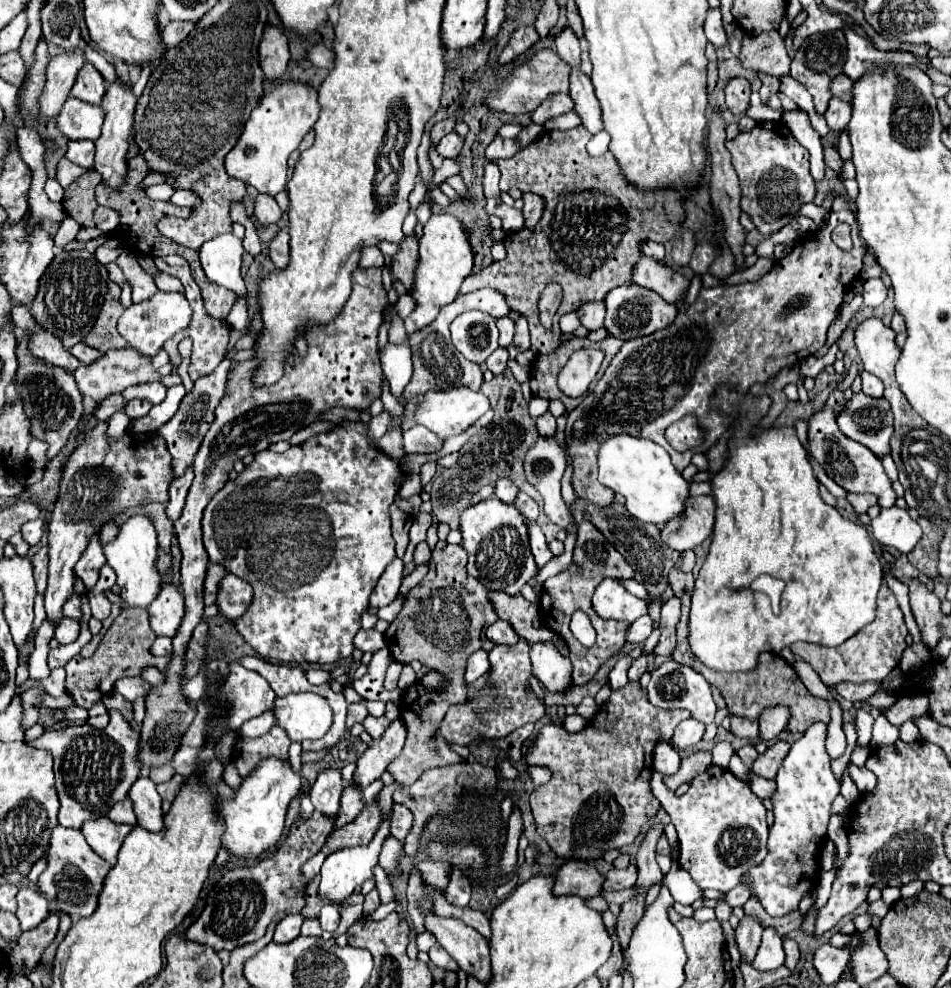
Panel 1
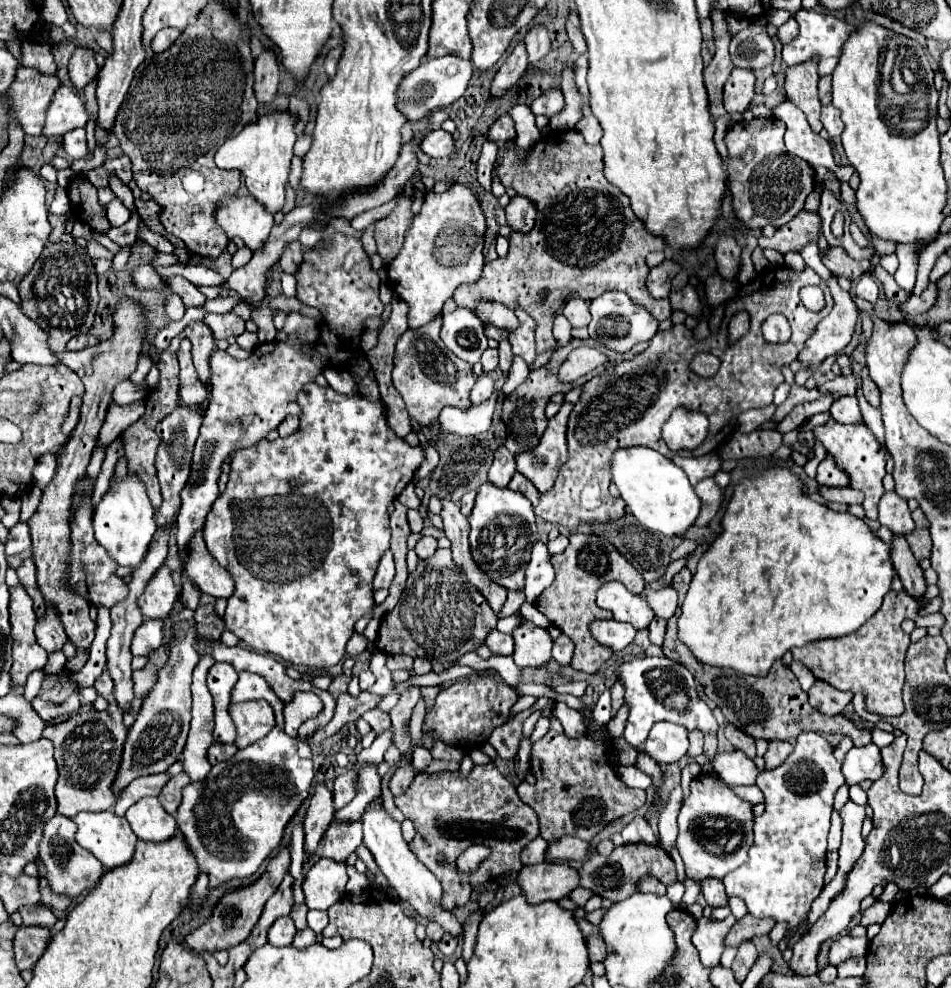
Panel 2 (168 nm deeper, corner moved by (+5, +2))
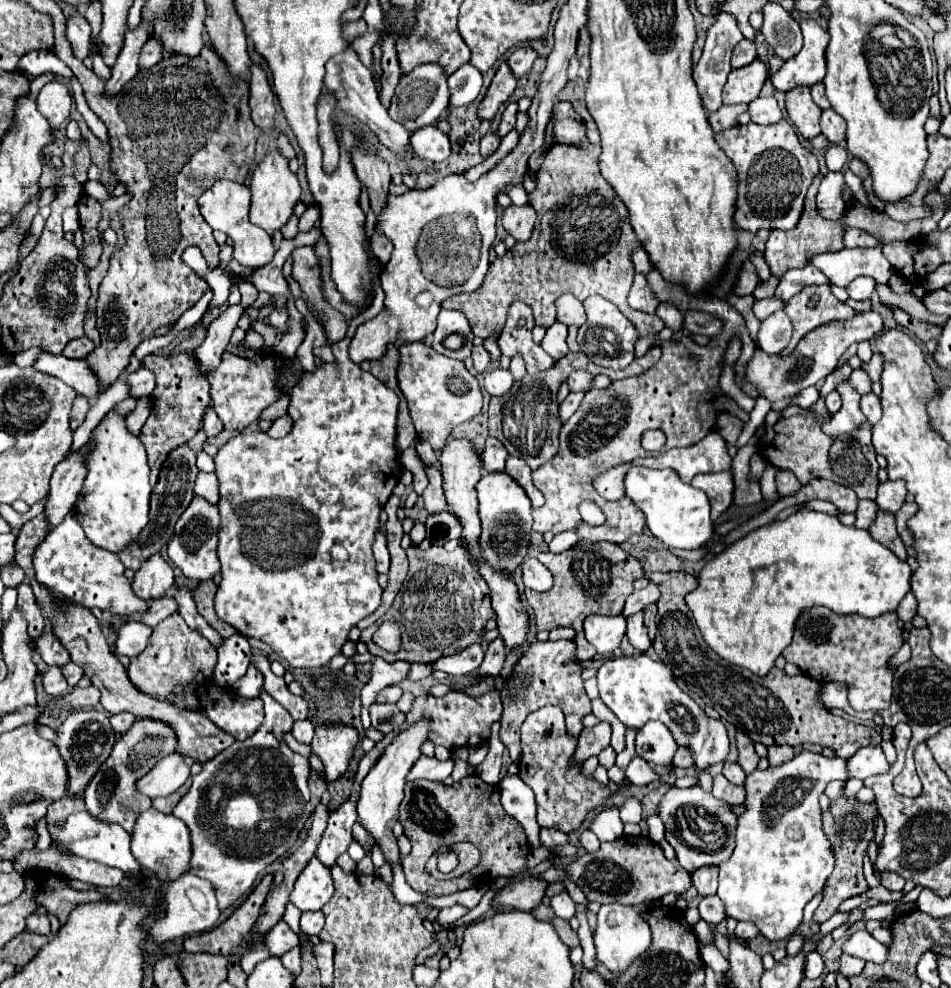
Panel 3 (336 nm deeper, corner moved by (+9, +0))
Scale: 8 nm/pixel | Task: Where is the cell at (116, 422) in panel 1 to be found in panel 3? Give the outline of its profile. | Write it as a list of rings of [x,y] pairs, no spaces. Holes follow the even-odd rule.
[[[71,510],[61,526],[55,526],[43,544],[35,550],[33,556],[35,564],[35,578],[53,590],[55,594],[67,598],[69,602],[83,606],[83,608],[99,608],[109,614],[123,614],[133,620],[141,620],[141,616],[149,610],[147,602],[141,602],[131,590],[131,582],[123,576],[123,564],[119,556],[109,554],[89,542],[81,524],[75,518],[75,510]]]

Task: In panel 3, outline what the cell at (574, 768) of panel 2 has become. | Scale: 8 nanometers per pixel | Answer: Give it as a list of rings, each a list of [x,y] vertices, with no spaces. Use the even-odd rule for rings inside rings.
[[[545,706],[527,716],[521,726],[523,754],[519,758],[519,776],[535,792],[537,800],[537,824],[541,828],[557,828],[561,832],[575,832],[585,816],[605,806],[613,794],[609,786],[599,784],[593,776],[583,776],[581,762],[573,762],[577,750],[577,738],[565,728],[561,708]]]

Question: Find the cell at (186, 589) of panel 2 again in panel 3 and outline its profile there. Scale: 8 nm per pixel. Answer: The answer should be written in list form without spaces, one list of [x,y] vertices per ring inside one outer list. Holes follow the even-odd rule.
[[[167,594],[165,598],[149,604],[149,614],[145,614],[145,618],[141,618],[141,622],[145,622],[147,626],[155,628],[157,622],[161,622],[163,618],[167,618],[167,616],[171,616],[175,612],[179,612],[179,606],[177,606],[173,594]]]

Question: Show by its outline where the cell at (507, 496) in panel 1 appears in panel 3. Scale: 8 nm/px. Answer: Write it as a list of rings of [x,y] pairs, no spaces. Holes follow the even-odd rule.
[[[487,438],[485,452],[483,452],[483,468],[487,472],[503,472],[505,470],[505,460],[507,460],[507,450],[497,438]]]

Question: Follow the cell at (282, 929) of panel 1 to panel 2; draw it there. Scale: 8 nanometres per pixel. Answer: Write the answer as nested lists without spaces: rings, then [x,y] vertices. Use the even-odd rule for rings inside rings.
[[[283,916],[279,918],[271,928],[269,928],[269,944],[273,946],[289,946],[295,938],[295,924],[289,916]]]

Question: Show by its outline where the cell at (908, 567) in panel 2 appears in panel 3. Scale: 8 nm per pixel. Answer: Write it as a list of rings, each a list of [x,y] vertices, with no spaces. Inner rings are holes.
[[[877,512],[877,522],[869,528],[869,532],[871,532],[871,536],[875,540],[879,540],[889,550],[893,550],[893,554],[899,560],[907,560],[905,544],[901,542],[901,538],[899,538],[899,534],[895,530],[895,516],[885,514],[885,512]]]

